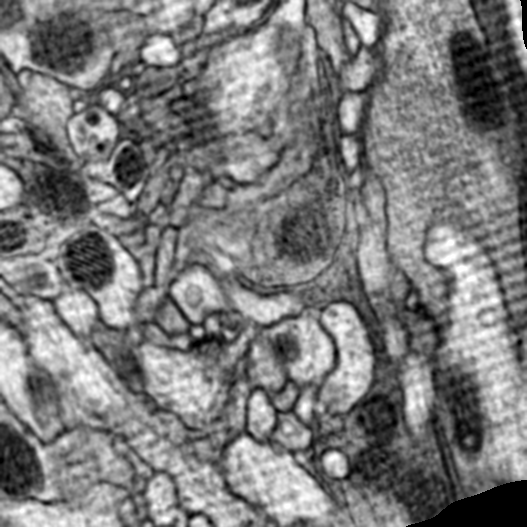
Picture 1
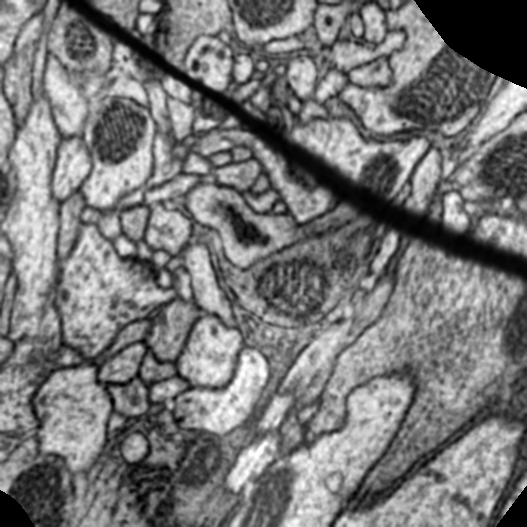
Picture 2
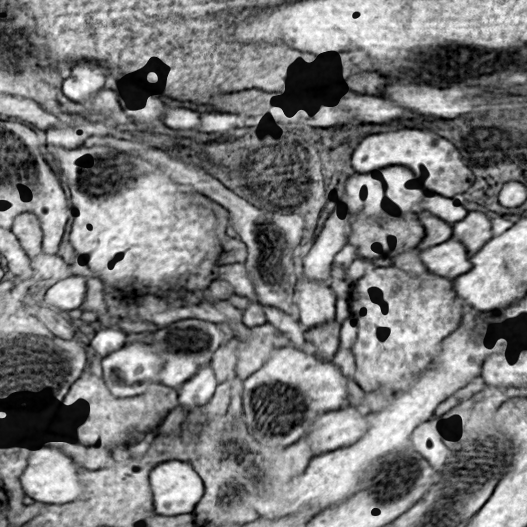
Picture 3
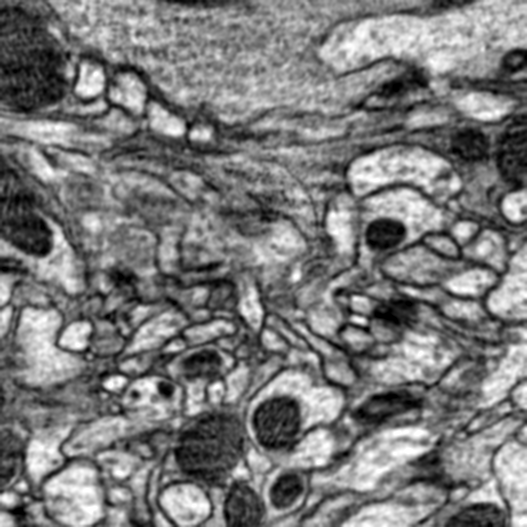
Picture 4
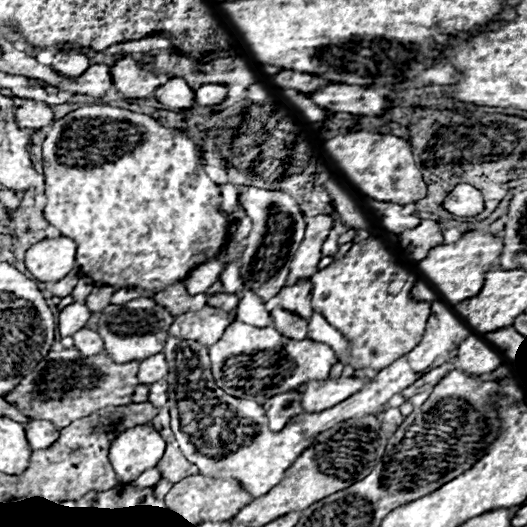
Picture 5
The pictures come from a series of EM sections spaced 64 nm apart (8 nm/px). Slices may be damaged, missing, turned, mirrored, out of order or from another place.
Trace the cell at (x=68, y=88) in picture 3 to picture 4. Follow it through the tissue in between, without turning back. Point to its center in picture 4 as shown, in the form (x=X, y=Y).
(x=92, y=79)

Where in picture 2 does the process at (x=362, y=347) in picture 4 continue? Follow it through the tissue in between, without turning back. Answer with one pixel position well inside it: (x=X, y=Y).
(x=133, y=221)

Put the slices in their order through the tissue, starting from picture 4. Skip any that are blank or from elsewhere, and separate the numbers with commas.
4, 1, 2, 3, 5

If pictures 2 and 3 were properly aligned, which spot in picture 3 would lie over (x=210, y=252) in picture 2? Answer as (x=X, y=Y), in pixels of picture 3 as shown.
(x=303, y=254)

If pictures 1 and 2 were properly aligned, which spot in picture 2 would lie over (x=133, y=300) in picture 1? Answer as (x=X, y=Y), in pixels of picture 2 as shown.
(x=120, y=188)

